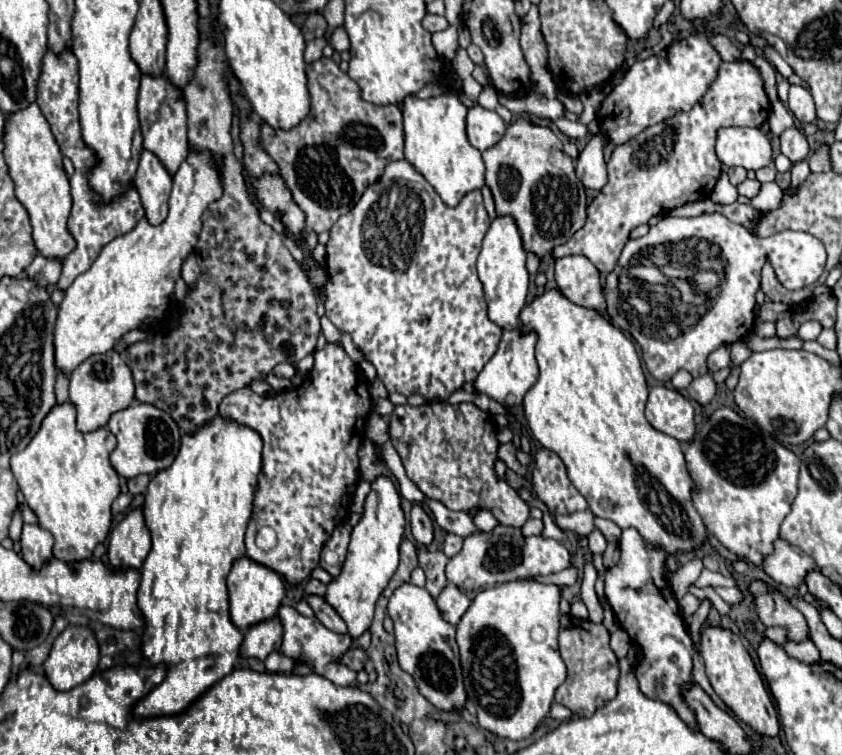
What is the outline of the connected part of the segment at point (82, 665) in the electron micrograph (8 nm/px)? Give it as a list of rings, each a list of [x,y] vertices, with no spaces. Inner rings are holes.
[[[71,624],[53,642],[49,658],[43,664],[43,672],[49,676],[53,688],[57,688],[61,692],[67,692],[69,688],[79,686],[85,680],[89,680],[89,676],[95,674],[97,662],[99,662],[99,644],[95,640],[93,630],[89,626],[75,626],[75,624]]]

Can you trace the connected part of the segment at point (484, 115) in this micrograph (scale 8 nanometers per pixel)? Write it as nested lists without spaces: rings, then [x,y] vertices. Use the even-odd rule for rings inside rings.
[[[479,104],[469,108],[467,114],[467,138],[477,150],[487,150],[495,146],[505,134],[507,124],[499,118],[497,112],[485,110]]]

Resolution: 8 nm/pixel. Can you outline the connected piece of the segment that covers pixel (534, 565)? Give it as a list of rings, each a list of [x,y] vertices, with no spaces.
[[[497,524],[491,534],[475,532],[463,540],[461,552],[447,562],[447,578],[463,592],[479,592],[483,588],[491,588],[509,580],[561,572],[567,566],[571,566],[571,560],[567,548],[561,542],[543,536],[523,536],[521,528]]]

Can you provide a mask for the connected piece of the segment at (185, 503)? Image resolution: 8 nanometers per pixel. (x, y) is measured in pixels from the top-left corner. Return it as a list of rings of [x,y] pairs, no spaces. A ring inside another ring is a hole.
[[[217,414],[195,432],[183,434],[181,448],[173,464],[153,474],[149,482],[143,512],[153,546],[143,562],[141,586],[137,592],[139,610],[145,616],[143,632],[147,632],[143,636],[141,650],[151,664],[165,662],[169,666],[167,678],[135,706],[135,714],[141,718],[183,712],[191,700],[199,698],[217,680],[233,672],[242,660],[240,648],[243,632],[229,618],[225,580],[233,562],[245,554],[243,536],[253,512],[253,496],[261,470],[261,450],[263,440],[253,428]]]

